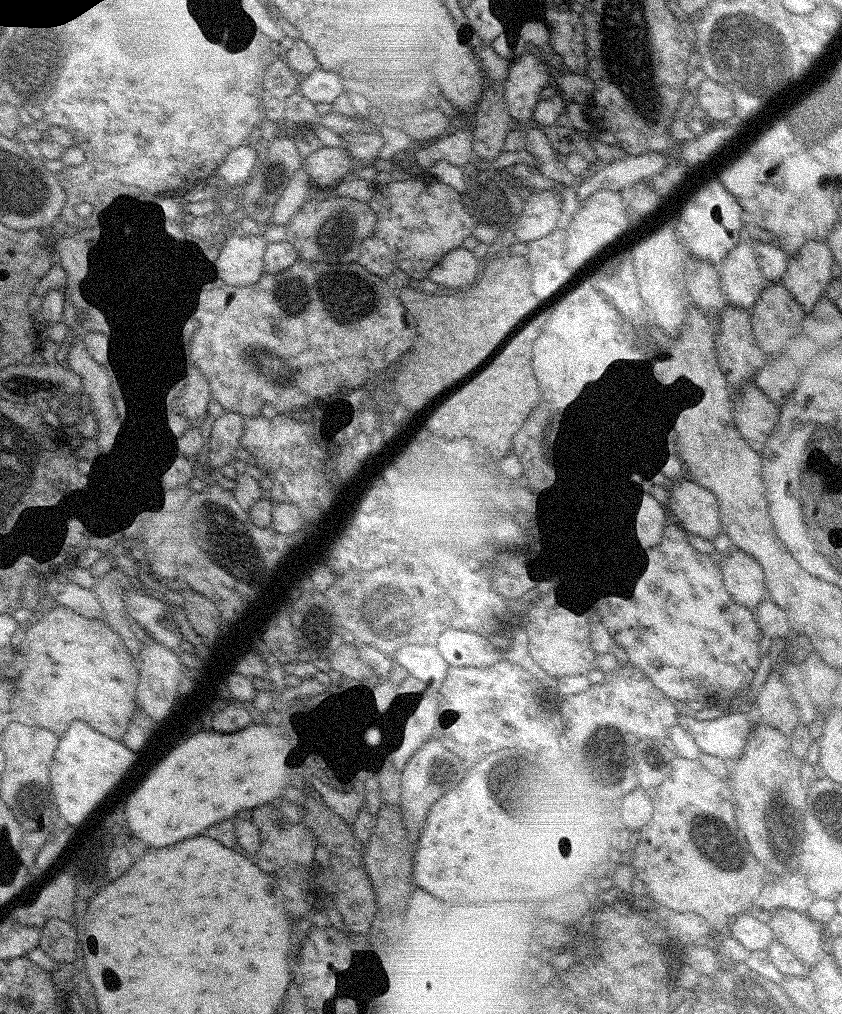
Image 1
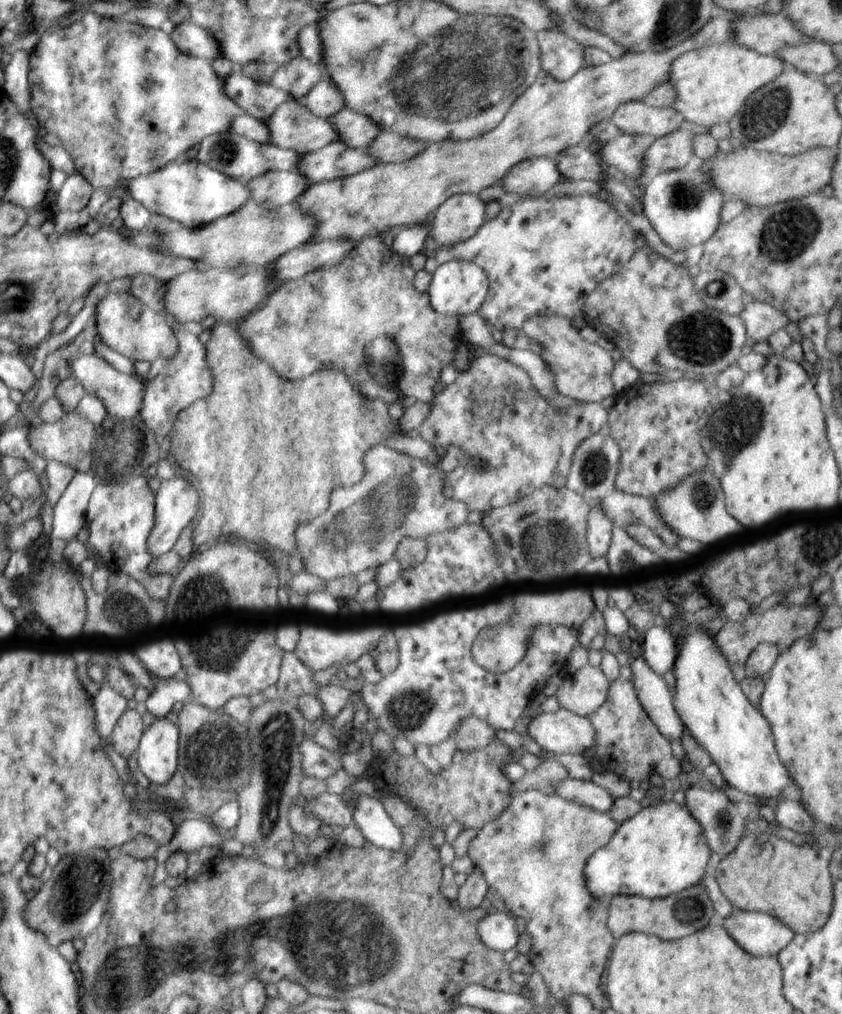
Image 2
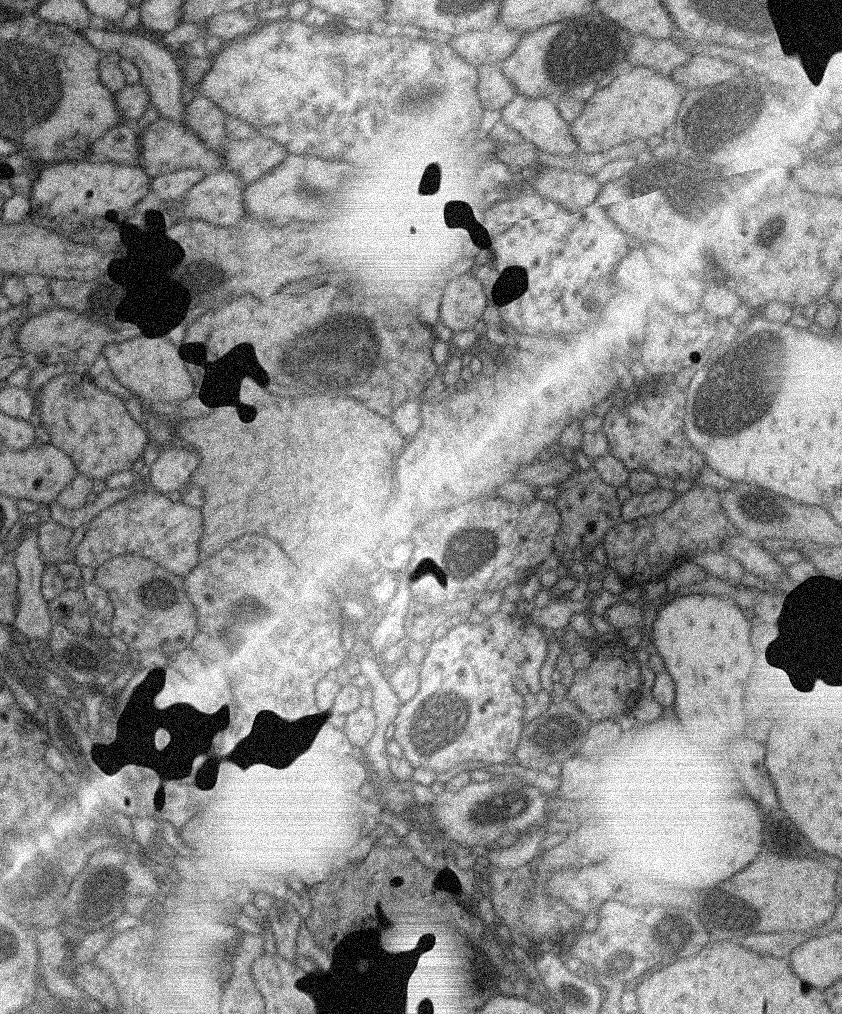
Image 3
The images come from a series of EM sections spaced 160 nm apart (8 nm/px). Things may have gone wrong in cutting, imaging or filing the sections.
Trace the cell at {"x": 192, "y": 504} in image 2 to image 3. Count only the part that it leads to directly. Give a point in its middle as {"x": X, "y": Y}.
{"x": 172, "y": 471}

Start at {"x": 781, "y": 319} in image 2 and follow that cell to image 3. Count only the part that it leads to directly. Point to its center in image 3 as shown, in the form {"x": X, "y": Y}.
{"x": 720, "y": 301}

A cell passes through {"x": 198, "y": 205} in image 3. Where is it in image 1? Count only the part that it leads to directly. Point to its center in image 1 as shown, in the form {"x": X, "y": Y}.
{"x": 738, "y": 354}

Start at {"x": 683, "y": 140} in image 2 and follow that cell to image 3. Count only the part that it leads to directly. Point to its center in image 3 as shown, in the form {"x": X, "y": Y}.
{"x": 576, "y": 191}

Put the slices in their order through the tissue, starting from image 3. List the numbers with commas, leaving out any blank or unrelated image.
3, 1, 2

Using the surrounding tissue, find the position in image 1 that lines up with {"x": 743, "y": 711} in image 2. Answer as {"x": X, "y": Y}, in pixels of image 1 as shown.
{"x": 201, "y": 825}

